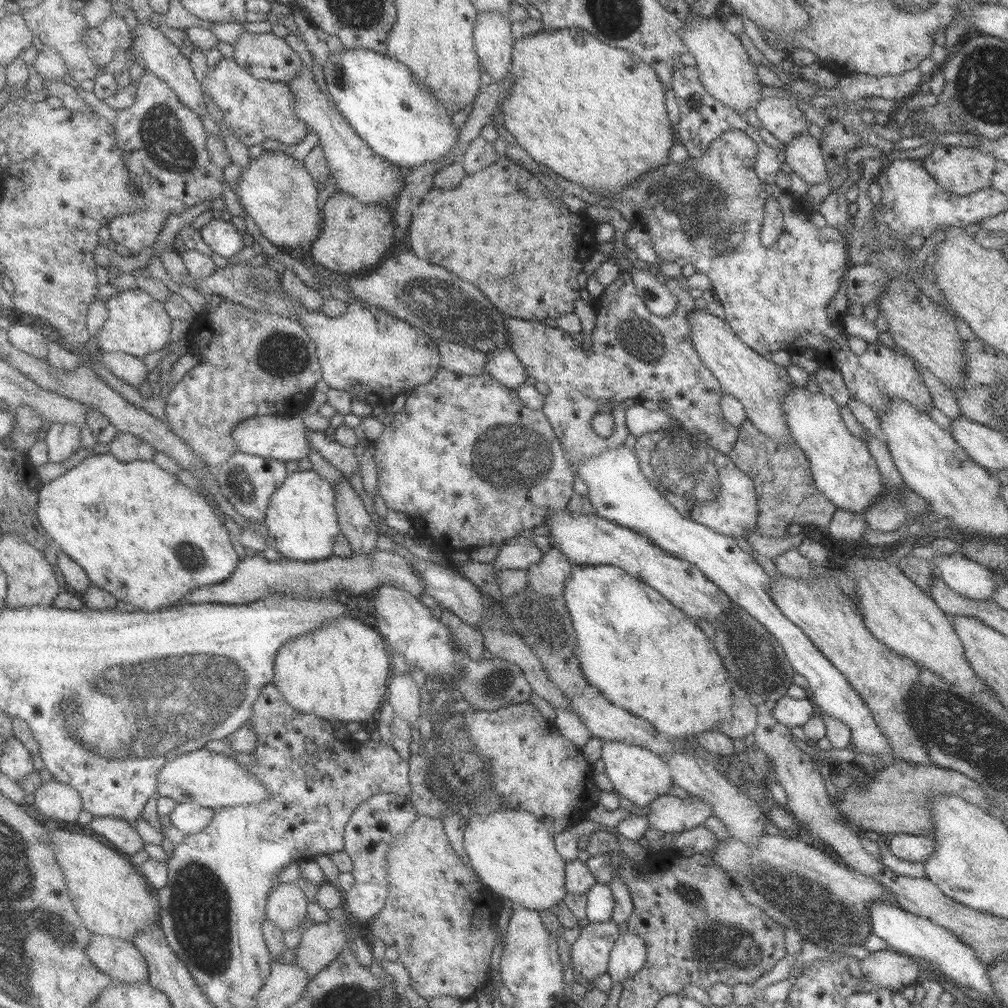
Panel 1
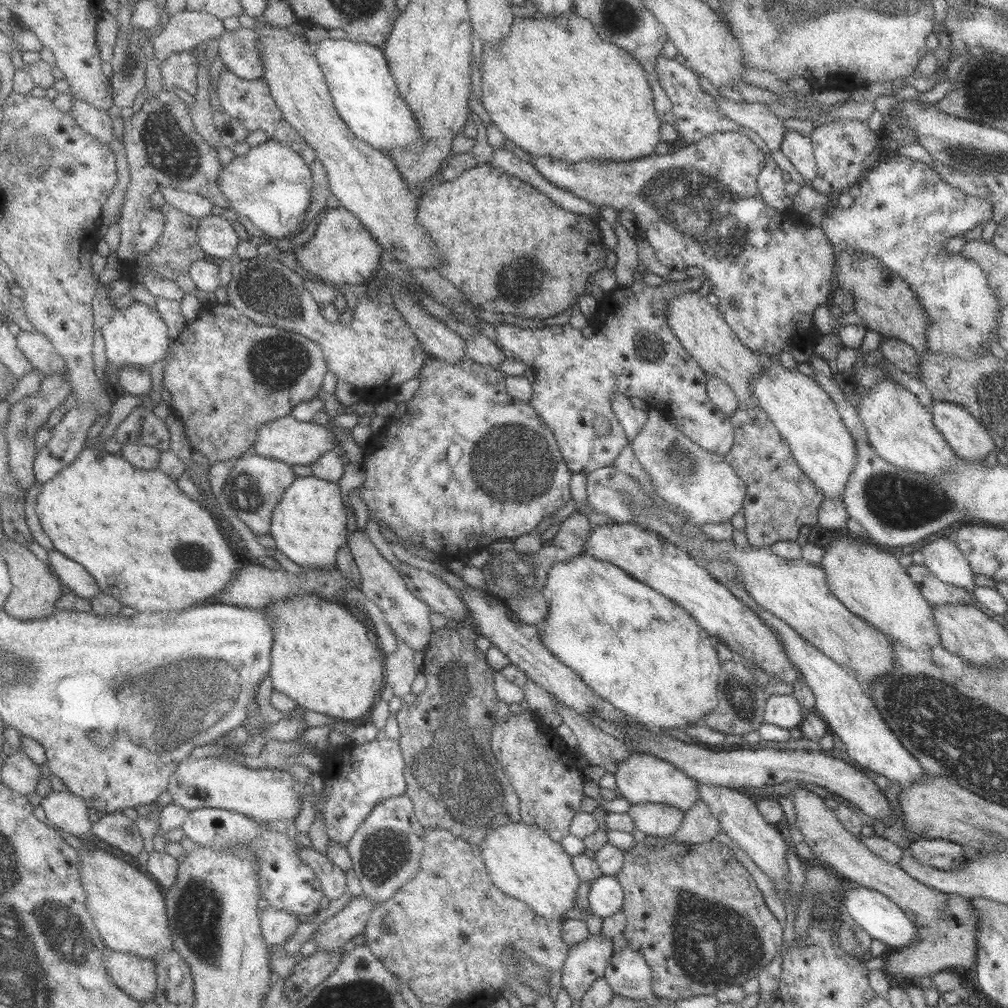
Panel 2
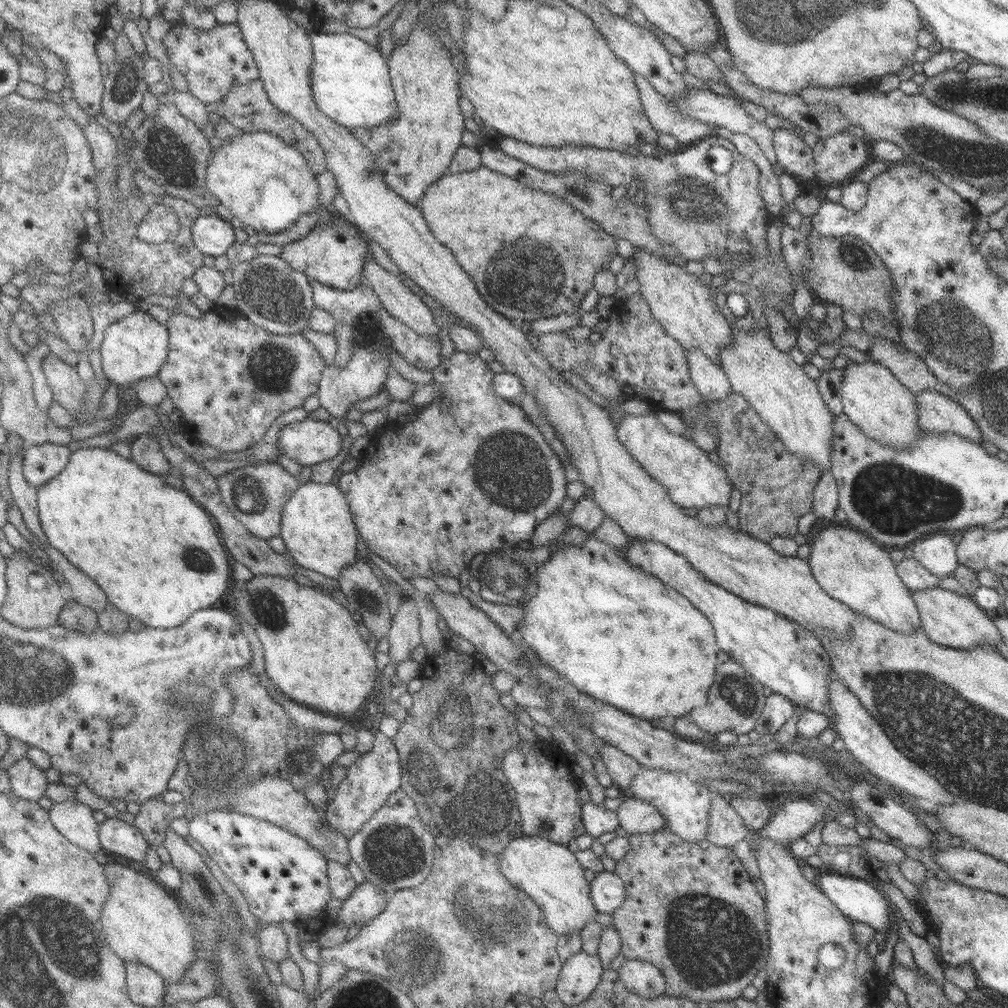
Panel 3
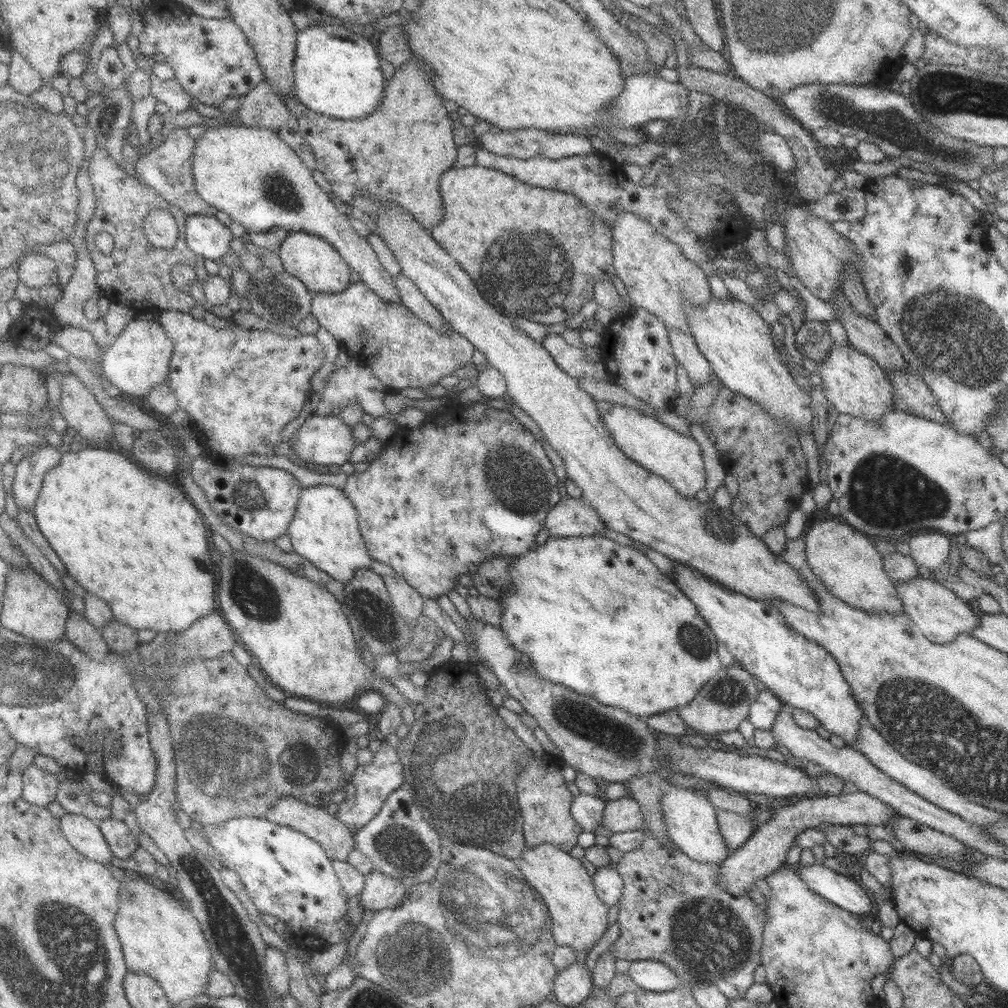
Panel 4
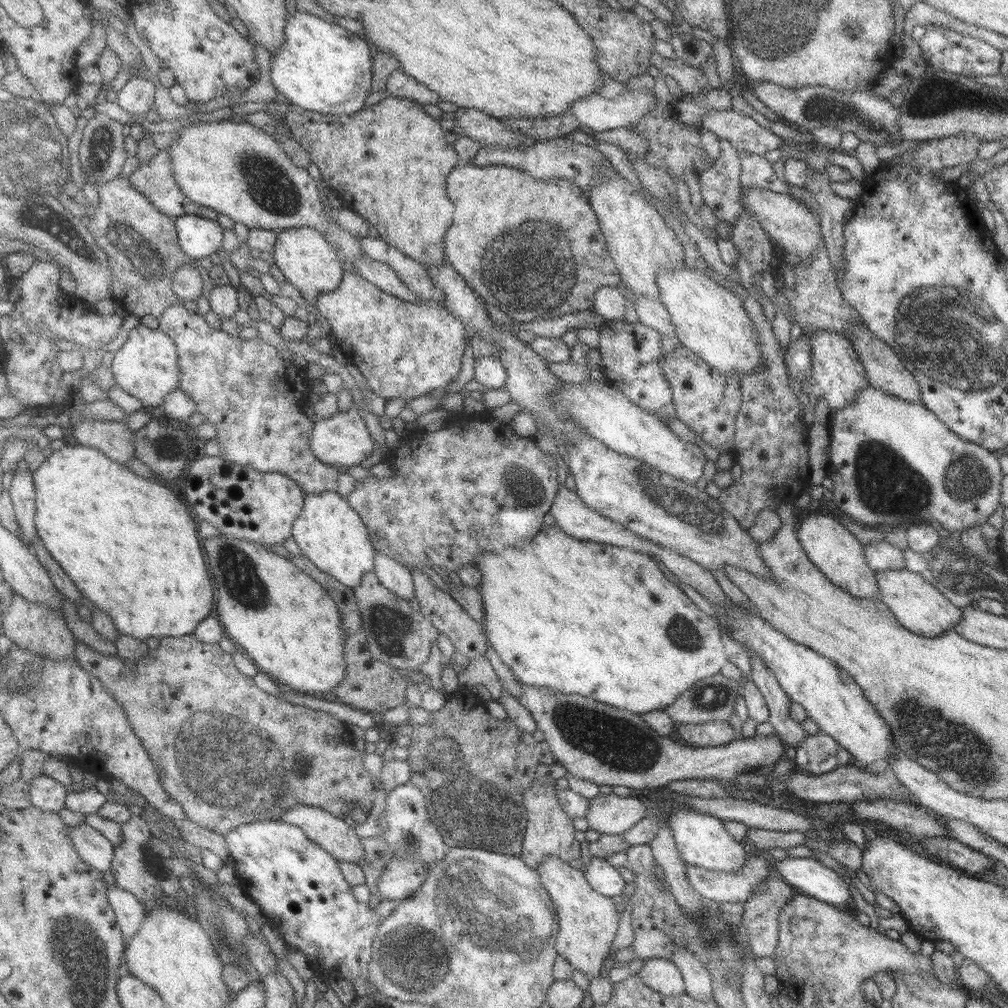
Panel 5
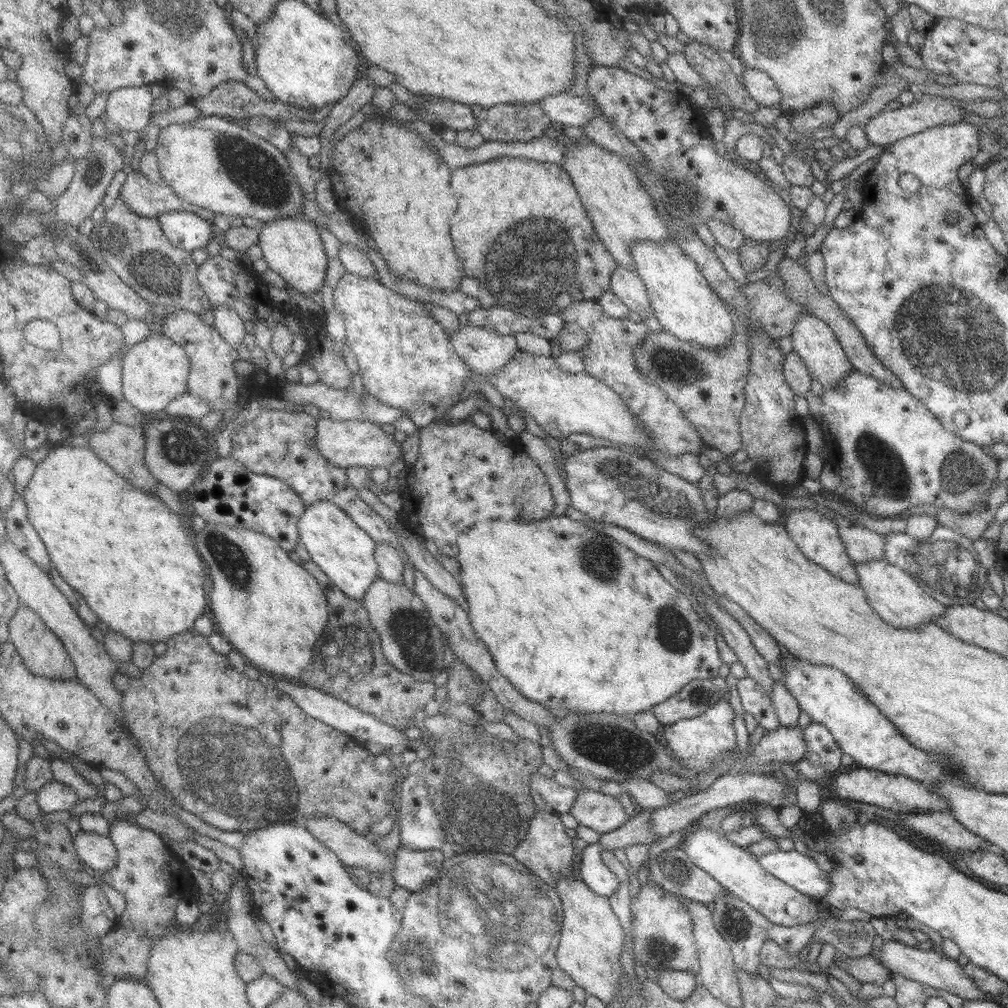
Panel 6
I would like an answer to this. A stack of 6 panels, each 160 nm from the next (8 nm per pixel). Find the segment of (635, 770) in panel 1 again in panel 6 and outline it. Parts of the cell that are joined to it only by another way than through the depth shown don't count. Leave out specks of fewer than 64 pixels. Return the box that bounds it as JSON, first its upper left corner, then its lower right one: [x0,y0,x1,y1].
[680,829,825,927]

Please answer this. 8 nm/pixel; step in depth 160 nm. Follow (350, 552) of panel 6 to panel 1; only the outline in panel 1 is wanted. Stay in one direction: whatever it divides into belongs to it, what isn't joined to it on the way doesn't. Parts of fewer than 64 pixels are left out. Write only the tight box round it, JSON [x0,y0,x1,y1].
[266,469,341,561]

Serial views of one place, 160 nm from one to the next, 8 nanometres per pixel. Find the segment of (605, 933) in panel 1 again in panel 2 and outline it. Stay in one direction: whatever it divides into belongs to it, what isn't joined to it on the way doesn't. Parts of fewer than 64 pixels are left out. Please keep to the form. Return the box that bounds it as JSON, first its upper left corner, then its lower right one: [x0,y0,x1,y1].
[561,931,614,1000]

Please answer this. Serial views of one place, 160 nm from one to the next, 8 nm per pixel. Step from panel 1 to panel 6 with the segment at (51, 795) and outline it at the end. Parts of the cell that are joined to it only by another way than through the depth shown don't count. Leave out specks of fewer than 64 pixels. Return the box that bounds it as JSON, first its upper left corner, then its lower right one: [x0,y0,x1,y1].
[75,831,121,874]

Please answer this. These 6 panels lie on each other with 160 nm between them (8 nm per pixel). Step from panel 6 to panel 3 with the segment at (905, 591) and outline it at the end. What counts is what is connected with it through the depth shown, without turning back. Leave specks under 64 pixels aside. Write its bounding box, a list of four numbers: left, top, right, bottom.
[912,588,1001,649]

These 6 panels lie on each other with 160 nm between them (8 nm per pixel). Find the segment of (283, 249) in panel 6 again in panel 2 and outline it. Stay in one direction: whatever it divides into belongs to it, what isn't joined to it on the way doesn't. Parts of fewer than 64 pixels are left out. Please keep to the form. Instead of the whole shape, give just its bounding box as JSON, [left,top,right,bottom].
[295,206,384,289]

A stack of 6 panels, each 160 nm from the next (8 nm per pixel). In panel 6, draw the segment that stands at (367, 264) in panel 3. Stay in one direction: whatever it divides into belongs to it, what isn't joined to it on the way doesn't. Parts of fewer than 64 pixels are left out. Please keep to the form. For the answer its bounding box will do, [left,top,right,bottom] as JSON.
[155,115,303,224]

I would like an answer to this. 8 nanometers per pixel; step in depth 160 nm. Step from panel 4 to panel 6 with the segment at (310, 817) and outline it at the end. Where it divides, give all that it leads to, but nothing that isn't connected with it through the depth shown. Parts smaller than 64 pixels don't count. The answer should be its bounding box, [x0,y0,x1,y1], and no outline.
[307,816,395,872]

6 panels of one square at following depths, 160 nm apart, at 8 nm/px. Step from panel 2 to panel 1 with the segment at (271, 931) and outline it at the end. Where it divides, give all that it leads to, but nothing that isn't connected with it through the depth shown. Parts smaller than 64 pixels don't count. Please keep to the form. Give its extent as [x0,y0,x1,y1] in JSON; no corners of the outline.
[268,882,308,932]

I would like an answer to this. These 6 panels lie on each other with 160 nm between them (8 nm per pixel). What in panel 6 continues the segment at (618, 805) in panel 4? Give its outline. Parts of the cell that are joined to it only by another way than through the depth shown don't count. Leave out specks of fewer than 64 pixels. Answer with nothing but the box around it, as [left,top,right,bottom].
[569,789,632,836]

